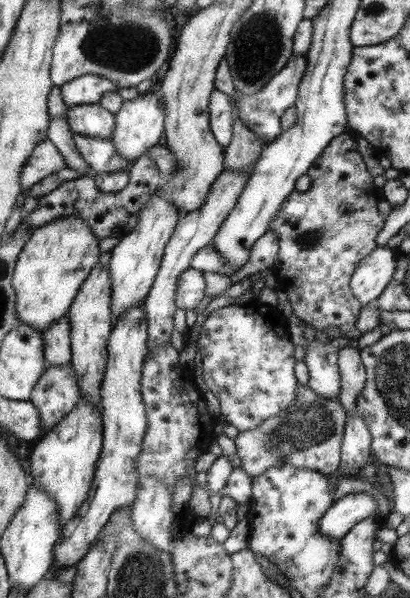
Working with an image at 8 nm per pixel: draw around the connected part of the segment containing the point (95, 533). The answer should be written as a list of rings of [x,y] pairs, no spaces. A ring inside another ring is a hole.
[[[136,305],[128,309],[121,317],[117,319],[111,328],[107,340],[107,361],[104,376],[100,385],[100,420],[102,423],[102,446],[100,454],[98,455],[97,464],[95,464],[95,472],[93,480],[91,481],[91,488],[89,494],[85,498],[85,502],[79,508],[79,514],[67,522],[67,526],[61,530],[58,536],[58,541],[52,550],[54,560],[56,563],[50,566],[50,571],[53,566],[66,568],[70,565],[76,564],[87,552],[93,542],[97,540],[102,528],[105,527],[108,517],[115,512],[119,507],[130,507],[136,495],[137,473],[135,473],[135,459],[137,459],[140,452],[140,445],[146,430],[146,413],[144,410],[144,403],[140,394],[140,379],[143,362],[148,355],[146,346],[147,339],[147,324],[145,321],[145,314],[142,310],[142,305]]]

